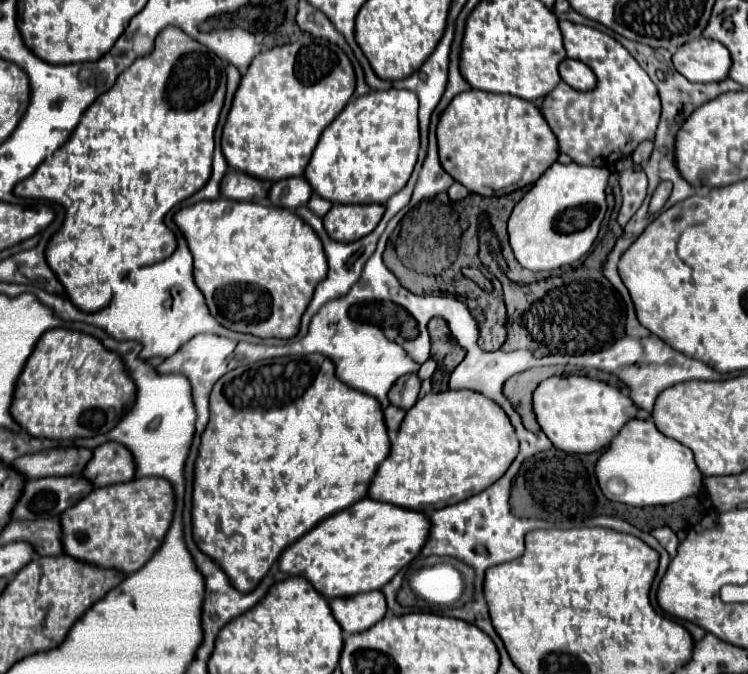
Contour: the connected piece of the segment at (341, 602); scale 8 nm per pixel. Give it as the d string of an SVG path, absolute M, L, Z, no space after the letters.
M368 591L330 601L332 613L346 633L362 633L386 615L386 597L382 591Z

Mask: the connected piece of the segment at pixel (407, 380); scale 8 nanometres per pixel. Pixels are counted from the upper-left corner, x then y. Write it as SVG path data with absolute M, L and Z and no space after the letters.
M410 373L410 375L400 377L392 385L388 397L390 397L392 405L402 407L402 409L410 409L418 399L418 391L420 391L420 377L416 373Z

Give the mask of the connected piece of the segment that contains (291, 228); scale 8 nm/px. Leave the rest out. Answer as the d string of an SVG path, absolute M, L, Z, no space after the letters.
M216 199L182 207L174 215L174 221L188 239L188 247L194 257L196 283L204 293L214 319L232 331L252 333L264 339L290 339L298 333L300 319L314 295L314 289L328 271L322 241L314 229L300 219L300 215L276 205Z

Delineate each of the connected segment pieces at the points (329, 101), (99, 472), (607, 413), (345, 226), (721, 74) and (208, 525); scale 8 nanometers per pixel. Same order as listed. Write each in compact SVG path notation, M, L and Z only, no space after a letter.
M304 35L294 43L274 47L254 57L244 73L240 87L234 95L234 103L222 133L222 153L232 169L248 173L264 181L280 181L286 177L302 175L310 157L320 141L322 131L338 117L356 89L356 75L346 53L318 37Z
M108 441L94 449L94 457L88 463L88 469L84 469L84 475L88 475L96 487L108 483L124 483L134 479L136 463L124 445Z
M582 375L550 377L540 383L534 395L534 411L542 431L556 449L568 453L594 453L610 445L618 431L632 419L652 419L650 411L636 407L636 403L620 389Z
M334 205L326 217L324 227L336 241L356 241L368 235L382 219L386 205Z
M700 37L674 53L672 57L676 71L686 75L690 81L716 83L728 77L732 57L728 49L714 39Z
M320 353L284 355L284 357L272 357L272 359L256 361L250 365L244 365L244 367L236 367L216 381L212 395L210 395L210 423L200 439L200 453L196 459L196 475L194 475L194 509L192 509L194 539L196 539L198 547L222 567L222 571L232 579L232 585L238 591L250 593L266 577L266 573L278 561L278 557L282 555L282 551L286 547L296 543L302 535L306 535L310 529L314 529L322 519L362 501L368 495L370 483L372 483L380 463L388 455L390 455L390 439L388 439L384 413L382 413L378 399L342 383L336 377L336 367L330 357L320 355Z

